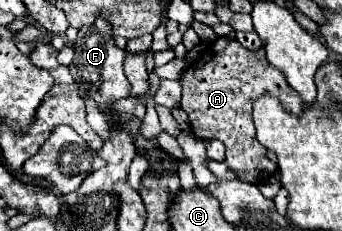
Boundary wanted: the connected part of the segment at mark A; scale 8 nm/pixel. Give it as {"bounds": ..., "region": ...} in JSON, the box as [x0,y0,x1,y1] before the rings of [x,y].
{"bounds":[179,37,303,183],"region":[[[219,37],[211,47],[195,59],[185,75],[179,79],[183,87],[181,109],[189,115],[191,131],[201,139],[221,139],[227,147],[223,163],[243,181],[259,183],[271,177],[277,169],[275,163],[267,159],[265,147],[255,137],[255,127],[251,119],[253,101],[259,97],[277,97],[285,111],[291,115],[303,113],[301,97],[287,85],[285,75],[277,71],[265,59],[265,51],[247,51],[239,41],[231,41],[229,37]]]}

